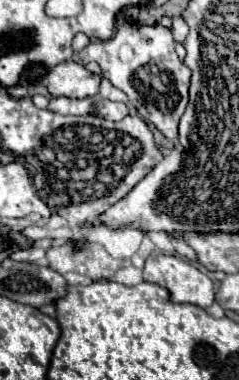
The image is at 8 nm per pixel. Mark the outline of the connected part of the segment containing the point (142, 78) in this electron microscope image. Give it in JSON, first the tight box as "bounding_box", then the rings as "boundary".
{"bounding_box":[79,22,191,138],"boundary":[[[127,22],[117,28],[111,40],[95,40],[85,46],[79,52],[79,60],[83,64],[97,62],[105,78],[129,96],[131,104],[135,106],[137,114],[143,116],[143,120],[155,124],[165,134],[165,138],[177,138],[177,126],[189,102],[191,70],[179,60],[169,28],[161,24],[143,26],[137,22]]]}

